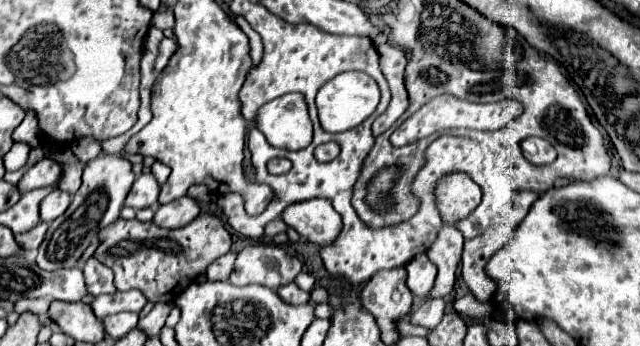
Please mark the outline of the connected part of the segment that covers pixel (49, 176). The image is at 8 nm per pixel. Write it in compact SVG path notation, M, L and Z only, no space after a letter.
M41 159L39 163L35 163L17 183L17 187L21 189L21 193L29 193L33 189L41 189L41 187L53 187L57 185L61 179L61 167L59 163L55 163L53 159Z

